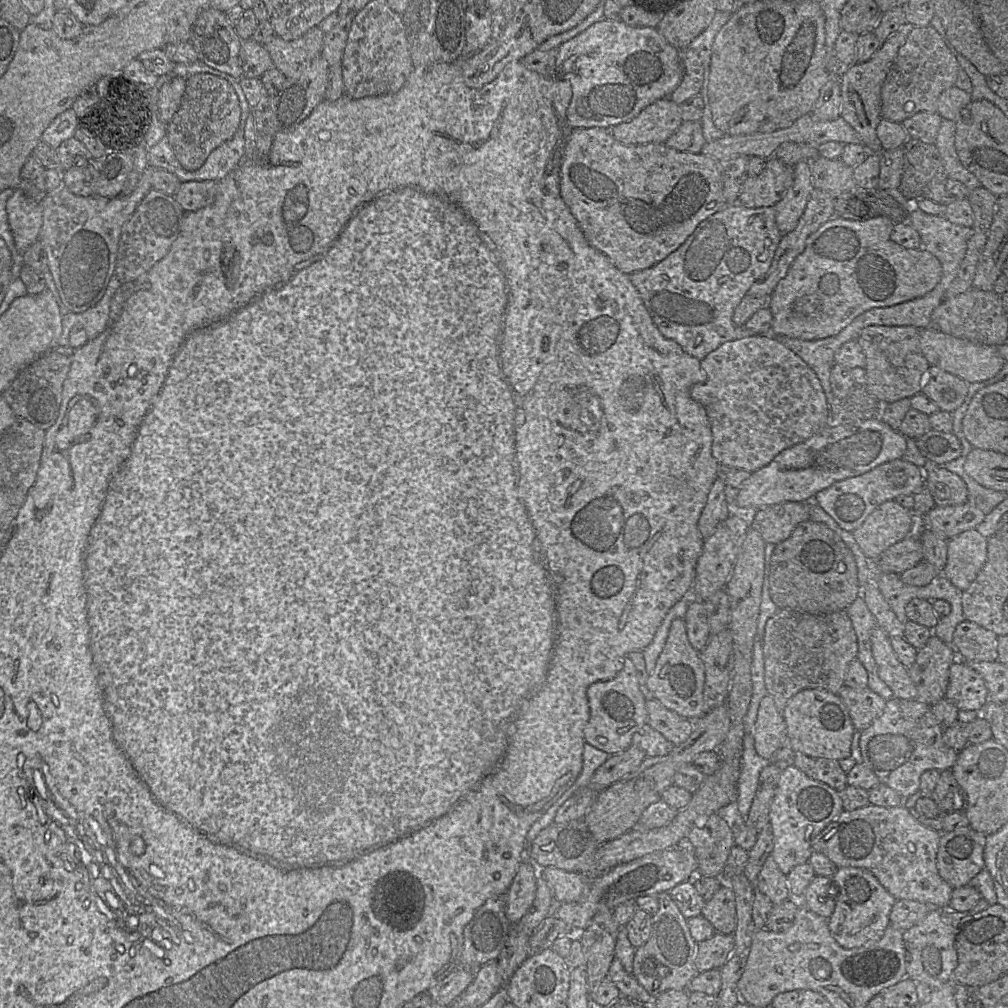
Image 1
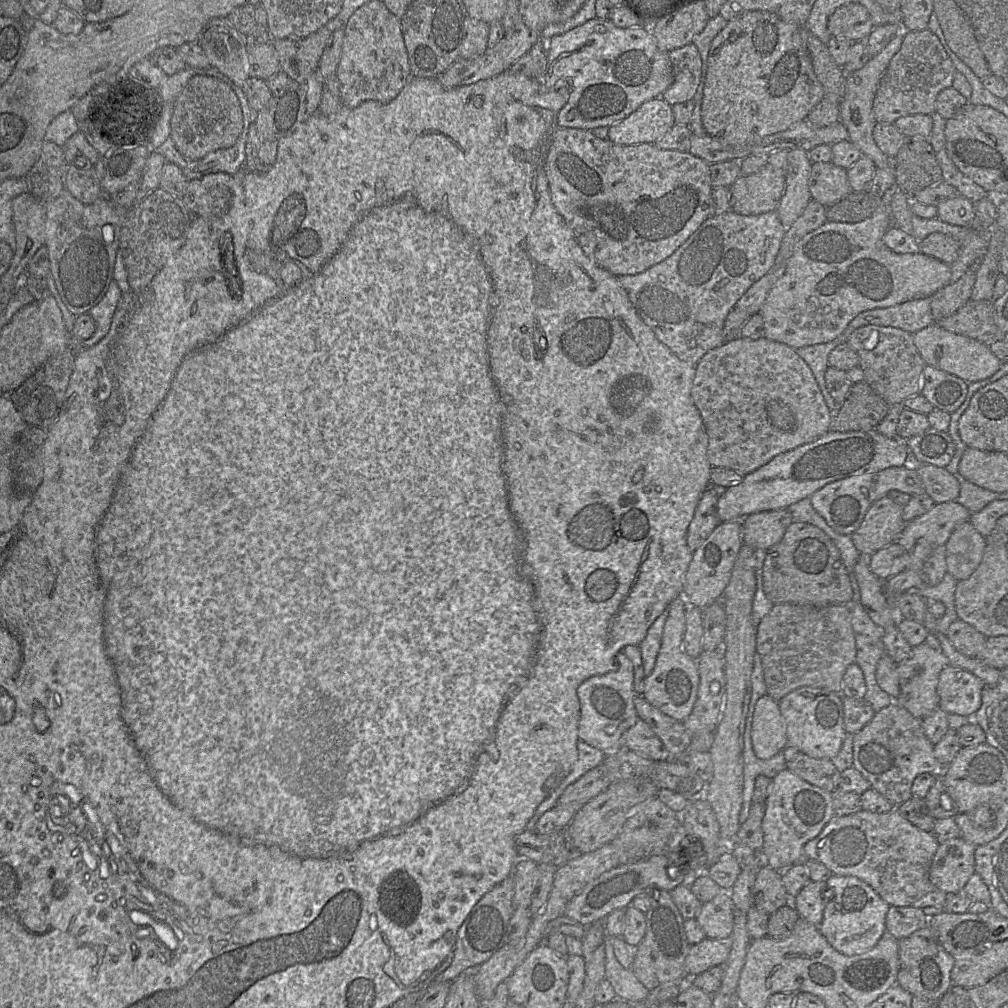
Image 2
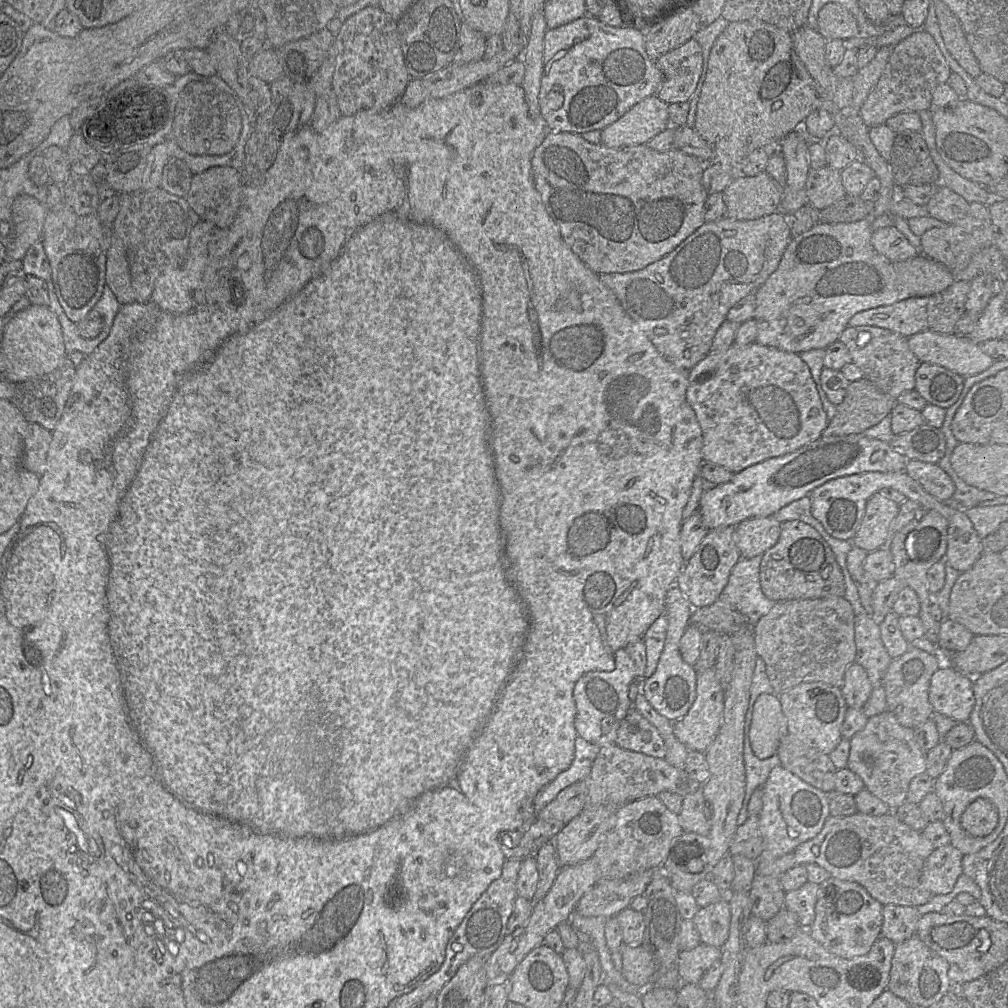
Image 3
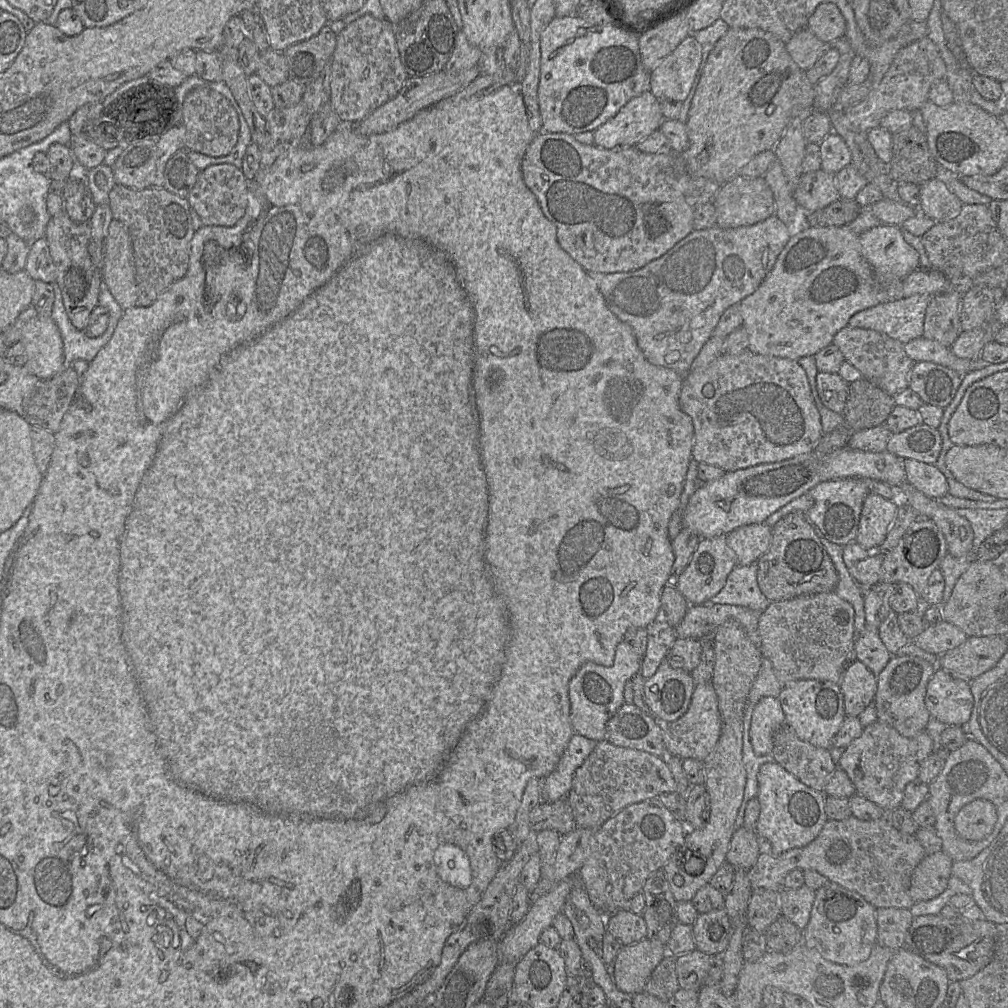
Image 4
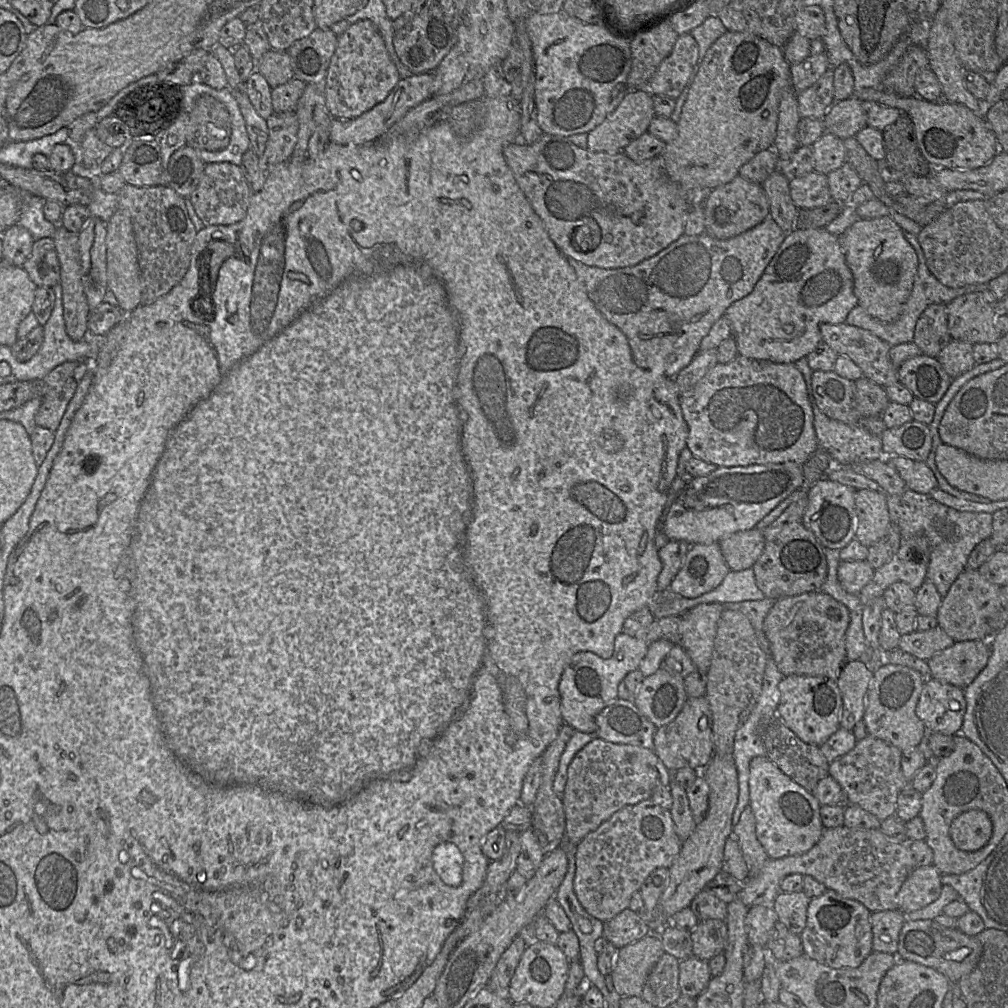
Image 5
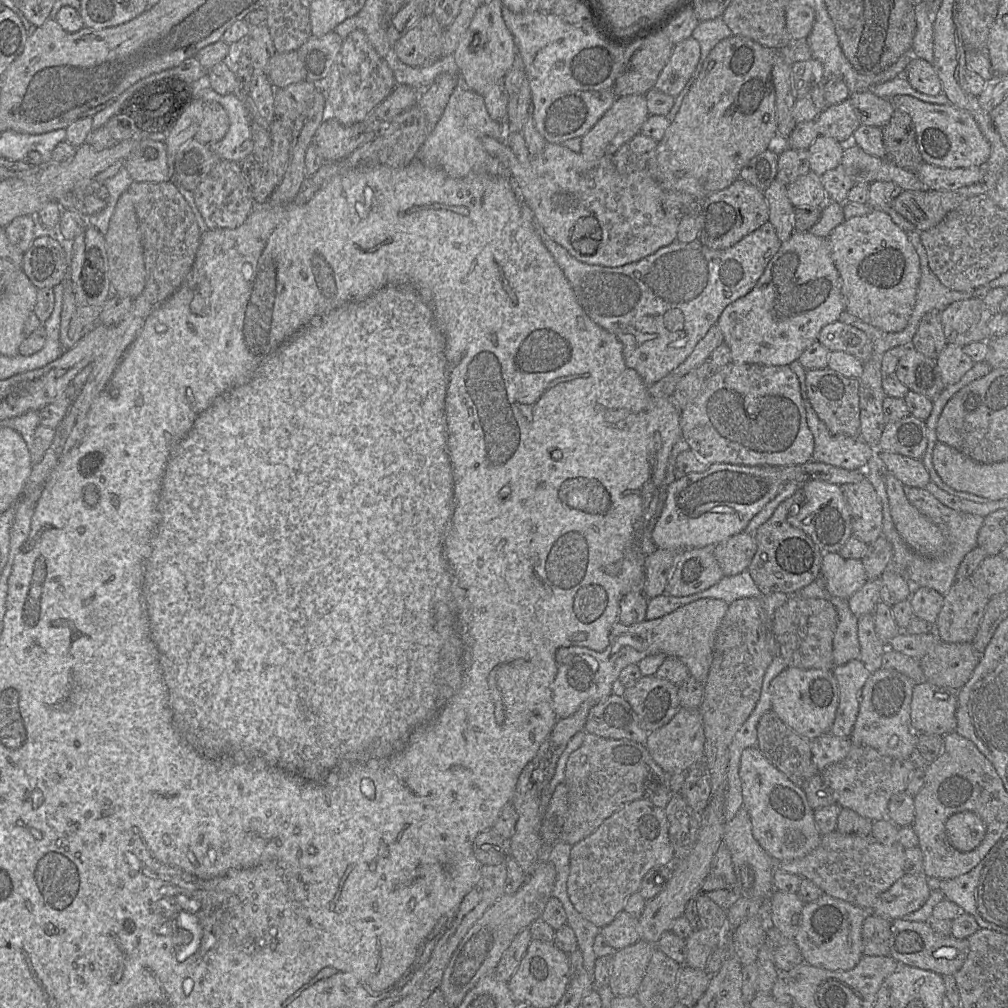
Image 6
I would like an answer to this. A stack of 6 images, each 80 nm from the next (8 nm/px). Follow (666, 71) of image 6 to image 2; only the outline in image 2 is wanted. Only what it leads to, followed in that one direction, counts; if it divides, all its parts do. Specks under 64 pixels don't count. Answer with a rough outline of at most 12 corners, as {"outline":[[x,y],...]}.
{"outline":[[695,44],[668,53],[674,80],[669,105],[693,99],[702,60]]}

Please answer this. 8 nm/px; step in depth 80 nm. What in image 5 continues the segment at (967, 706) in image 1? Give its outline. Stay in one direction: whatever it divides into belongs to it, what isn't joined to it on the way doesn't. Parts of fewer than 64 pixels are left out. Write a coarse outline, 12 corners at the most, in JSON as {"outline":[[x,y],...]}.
{"outline":[[927,677],[915,713],[928,733],[959,734],[963,688]]}

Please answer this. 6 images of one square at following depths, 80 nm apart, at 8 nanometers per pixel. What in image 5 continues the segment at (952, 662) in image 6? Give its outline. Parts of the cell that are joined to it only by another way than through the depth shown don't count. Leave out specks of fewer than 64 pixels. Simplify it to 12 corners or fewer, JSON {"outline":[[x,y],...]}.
{"outline":[[989,640],[955,641],[927,660],[928,677],[964,688]]}

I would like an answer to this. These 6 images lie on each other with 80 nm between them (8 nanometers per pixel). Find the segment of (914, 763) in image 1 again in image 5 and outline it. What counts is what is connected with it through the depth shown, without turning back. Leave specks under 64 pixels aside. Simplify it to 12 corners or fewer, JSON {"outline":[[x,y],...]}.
{"outline":[[867,735],[829,762],[846,803],[882,821],[910,782],[899,748]]}

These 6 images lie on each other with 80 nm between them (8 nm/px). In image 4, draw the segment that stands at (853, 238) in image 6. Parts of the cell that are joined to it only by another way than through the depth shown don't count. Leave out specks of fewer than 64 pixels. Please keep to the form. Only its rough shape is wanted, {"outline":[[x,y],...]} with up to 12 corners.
{"outline":[[901,226],[860,234],[861,253],[878,280],[920,268]]}

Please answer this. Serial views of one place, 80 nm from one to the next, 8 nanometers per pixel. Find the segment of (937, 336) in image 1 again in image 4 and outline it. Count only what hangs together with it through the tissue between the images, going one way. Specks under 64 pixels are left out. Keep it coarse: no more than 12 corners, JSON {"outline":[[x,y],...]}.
{"outline":[[916,338],[904,345],[914,362],[932,362],[966,374],[987,365],[962,359],[950,347]]}

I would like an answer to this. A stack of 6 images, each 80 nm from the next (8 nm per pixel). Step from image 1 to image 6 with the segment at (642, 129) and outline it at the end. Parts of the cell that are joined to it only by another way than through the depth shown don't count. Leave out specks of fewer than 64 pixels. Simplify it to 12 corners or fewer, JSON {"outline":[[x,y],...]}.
{"outline":[[645,95],[617,97],[581,138],[586,159],[612,155],[649,117]]}

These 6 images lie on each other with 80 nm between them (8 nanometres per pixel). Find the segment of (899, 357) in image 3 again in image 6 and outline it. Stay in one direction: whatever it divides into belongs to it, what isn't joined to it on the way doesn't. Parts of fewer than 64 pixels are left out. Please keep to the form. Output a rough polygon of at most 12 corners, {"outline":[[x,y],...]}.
{"outline":[[839,321],[823,326],[817,342],[830,352],[869,360],[872,342]]}

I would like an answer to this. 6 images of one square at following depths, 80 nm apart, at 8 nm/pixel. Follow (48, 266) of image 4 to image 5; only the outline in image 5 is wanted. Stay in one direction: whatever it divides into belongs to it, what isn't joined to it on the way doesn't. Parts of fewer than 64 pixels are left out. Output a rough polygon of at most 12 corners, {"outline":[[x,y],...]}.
{"outline":[[35,240],[21,266],[37,287],[60,282],[54,240]]}

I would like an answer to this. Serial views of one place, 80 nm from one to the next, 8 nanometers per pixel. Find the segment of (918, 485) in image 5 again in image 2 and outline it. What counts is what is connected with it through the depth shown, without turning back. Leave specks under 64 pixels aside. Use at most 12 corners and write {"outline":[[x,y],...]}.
{"outline":[[916,464],[926,493],[940,504],[956,501],[960,486],[943,467]]}

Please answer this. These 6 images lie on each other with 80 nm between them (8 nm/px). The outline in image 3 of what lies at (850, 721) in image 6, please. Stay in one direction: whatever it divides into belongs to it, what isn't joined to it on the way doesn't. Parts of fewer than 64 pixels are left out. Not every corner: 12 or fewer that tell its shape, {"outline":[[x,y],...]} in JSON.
{"outline":[[848,666],[841,686],[847,707],[863,709],[872,685],[865,669]]}

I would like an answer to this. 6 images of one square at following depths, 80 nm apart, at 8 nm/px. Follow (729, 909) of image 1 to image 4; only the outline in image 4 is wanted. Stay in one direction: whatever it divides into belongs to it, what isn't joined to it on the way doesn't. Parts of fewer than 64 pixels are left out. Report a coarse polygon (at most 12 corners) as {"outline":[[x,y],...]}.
{"outline":[[720,908],[699,914],[692,926],[695,950],[722,955],[731,920]]}

